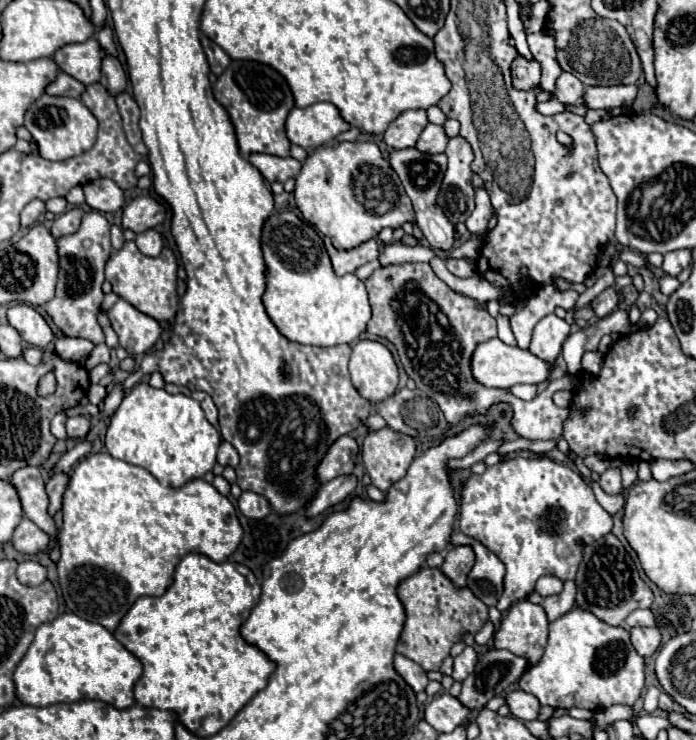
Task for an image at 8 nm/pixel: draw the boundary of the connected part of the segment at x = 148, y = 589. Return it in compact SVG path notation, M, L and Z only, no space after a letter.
M107 452L89 454L75 466L63 494L61 560L57 562L61 594L71 612L115 632L137 598L165 594L169 584L173 584L175 564L185 554L203 552L211 560L223 562L237 550L241 538L243 528L235 506L203 478L191 480L181 488L167 488L145 468L117 460Z

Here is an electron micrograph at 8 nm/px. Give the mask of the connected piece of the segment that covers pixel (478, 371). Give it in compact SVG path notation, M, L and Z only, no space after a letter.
M493 338L493 340L477 344L473 352L473 360L471 360L471 372L473 372L473 378L487 388L511 388L523 382L527 384L545 382L549 378L549 364L537 358L535 354L531 354L529 350L513 348L503 344L499 338Z

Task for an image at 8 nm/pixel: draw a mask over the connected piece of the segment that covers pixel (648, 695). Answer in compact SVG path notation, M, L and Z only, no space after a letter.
M651 686L647 692L645 692L645 698L643 698L643 710L645 712L655 712L657 710L657 700L659 700L659 690L655 686Z

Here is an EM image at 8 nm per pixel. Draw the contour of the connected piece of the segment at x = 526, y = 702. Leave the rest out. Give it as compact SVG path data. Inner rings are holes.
M515 690L507 694L507 704L511 708L511 714L515 714L519 720L537 720L539 716L539 700L533 694L527 694L523 690Z

